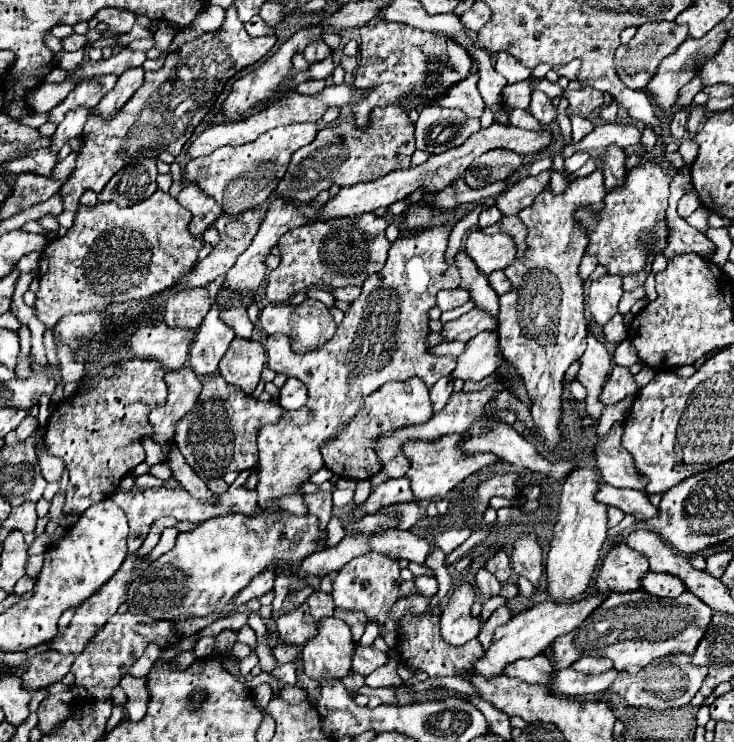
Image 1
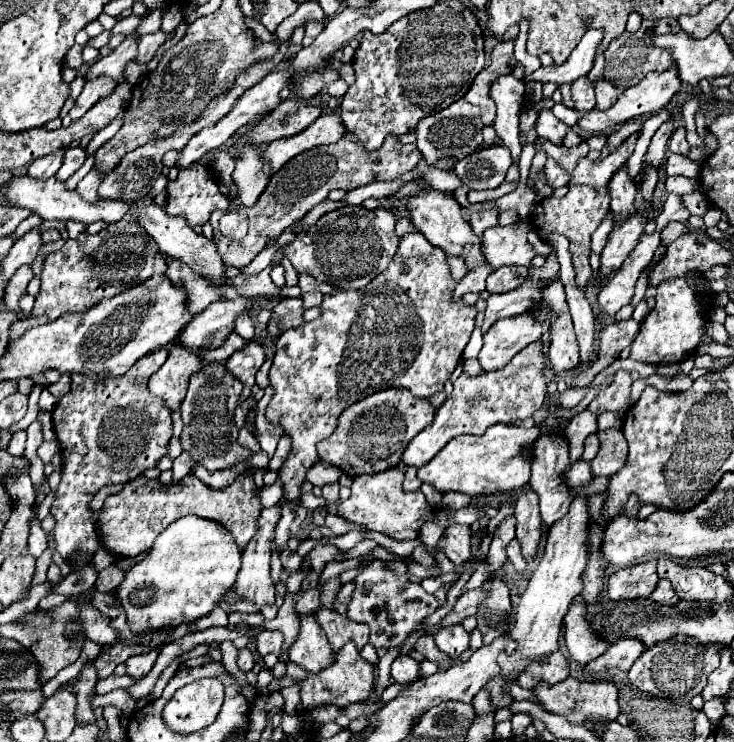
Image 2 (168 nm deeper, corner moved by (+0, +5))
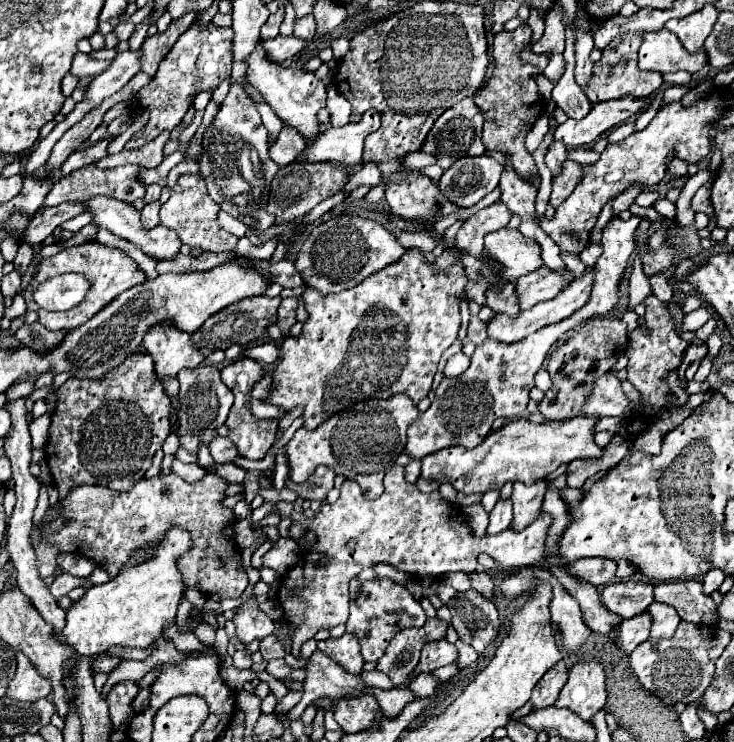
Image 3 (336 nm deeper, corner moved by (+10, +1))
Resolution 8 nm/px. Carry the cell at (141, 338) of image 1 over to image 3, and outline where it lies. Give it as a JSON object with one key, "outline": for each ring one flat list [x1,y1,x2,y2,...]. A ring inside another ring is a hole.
{"outline":[[251,296,245,300,239,300,225,310,213,314,197,332,193,332,195,346,207,356,213,350,227,350,231,344,245,346,249,342,261,340,265,330,277,320,277,308,281,304,281,298,269,298,269,296]]}

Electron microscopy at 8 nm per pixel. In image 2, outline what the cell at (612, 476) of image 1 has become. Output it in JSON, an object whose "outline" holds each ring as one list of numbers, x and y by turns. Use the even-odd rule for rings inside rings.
{"outline":[[621,428,599,430,599,452,591,460,591,474,611,478,627,462,627,442]]}

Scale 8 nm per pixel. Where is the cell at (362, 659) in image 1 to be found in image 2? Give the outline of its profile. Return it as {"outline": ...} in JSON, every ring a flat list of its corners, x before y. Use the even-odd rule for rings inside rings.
{"outline":[[397,656,391,664,391,678,395,678,395,682,399,682,399,684,415,682,417,672,419,672,419,664,415,660,411,660,409,656]]}

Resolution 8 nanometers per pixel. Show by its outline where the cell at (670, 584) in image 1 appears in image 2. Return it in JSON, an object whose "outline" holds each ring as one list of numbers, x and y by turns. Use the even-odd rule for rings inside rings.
{"outline":[[661,578,661,580,657,582,653,594,651,594,651,600,659,602,659,604,677,604,677,602,679,602,679,596,675,594,671,582,667,582,667,580]]}

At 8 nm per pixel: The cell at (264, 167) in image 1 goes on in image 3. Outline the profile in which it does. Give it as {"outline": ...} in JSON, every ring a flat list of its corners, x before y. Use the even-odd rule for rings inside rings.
{"outline":[[367,110,361,122,347,124,341,128,327,126,313,142,305,148,307,162,339,162,345,166,357,166,363,162,363,142,379,128,379,114]]}

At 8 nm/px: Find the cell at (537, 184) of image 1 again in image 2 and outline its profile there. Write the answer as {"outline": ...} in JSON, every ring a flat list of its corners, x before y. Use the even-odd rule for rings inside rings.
{"outline":[[547,158,543,172,545,172,547,182,551,182,551,188,559,188,559,186,565,186,569,182,569,176,565,174,565,170,551,158]]}

